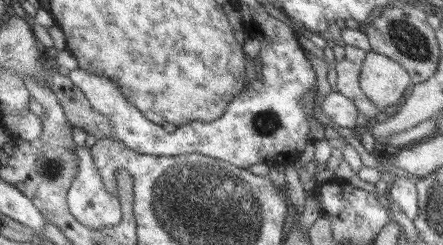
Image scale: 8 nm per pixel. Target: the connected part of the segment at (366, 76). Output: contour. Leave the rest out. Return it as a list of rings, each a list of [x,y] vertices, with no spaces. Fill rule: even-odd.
[[[374,51],[366,53],[361,64],[359,83],[365,95],[381,112],[387,106],[400,102],[412,81],[407,67],[395,59]]]

